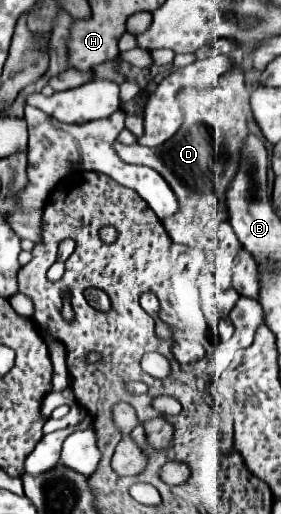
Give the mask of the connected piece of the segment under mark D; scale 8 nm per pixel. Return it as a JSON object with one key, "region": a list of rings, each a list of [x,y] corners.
{"region":[[[232,71],[230,75],[226,73],[212,89],[182,89],[182,105],[186,109],[186,117],[182,127],[178,129],[178,135],[174,135],[170,143],[148,151],[138,143],[114,143],[116,153],[126,163],[148,165],[160,171],[160,175],[172,187],[174,195],[178,195],[180,209],[170,215],[170,219],[162,219],[164,229],[174,243],[182,243],[188,247],[218,245],[216,227],[222,221],[228,221],[226,187],[238,171],[238,151],[242,151],[242,139],[246,139],[248,135],[248,93],[250,87],[246,87],[240,71]]]}

